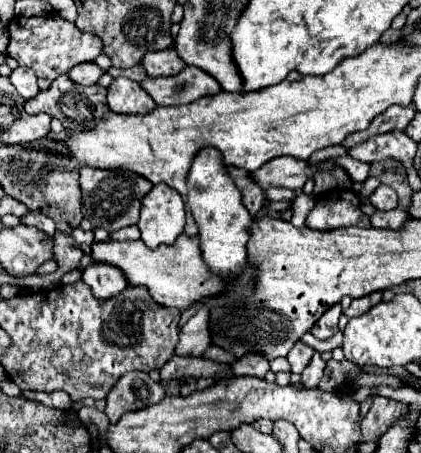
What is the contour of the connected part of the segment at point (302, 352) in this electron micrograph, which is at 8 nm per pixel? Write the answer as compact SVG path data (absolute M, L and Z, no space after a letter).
M297 341L287 355L287 359L291 363L291 373L301 373L309 365L309 359L313 357L313 353L315 351L309 345L305 345L303 341Z

